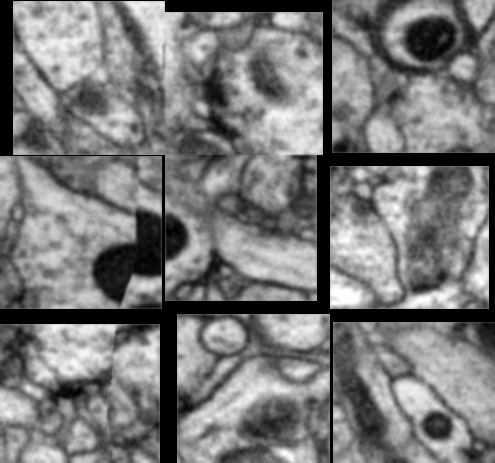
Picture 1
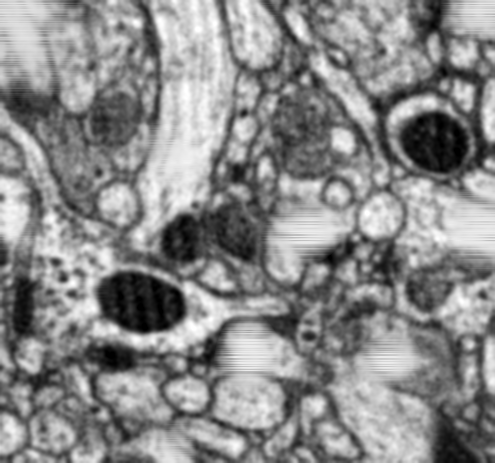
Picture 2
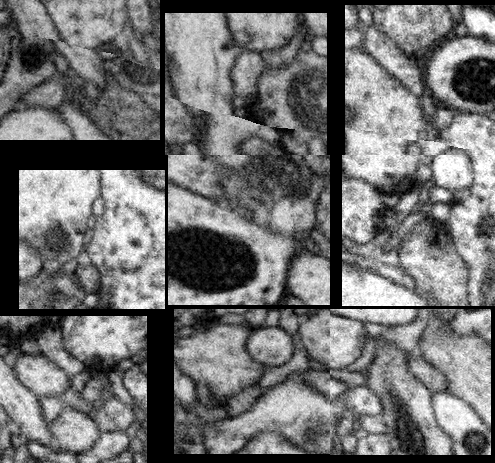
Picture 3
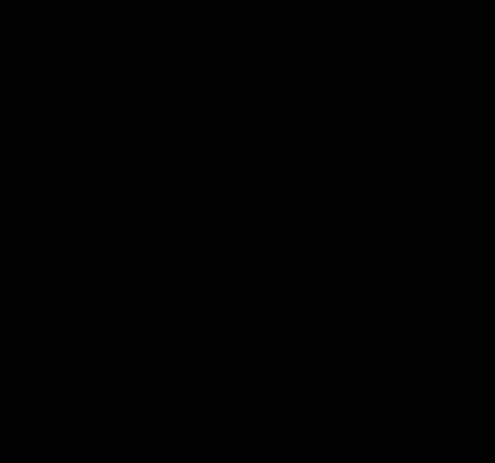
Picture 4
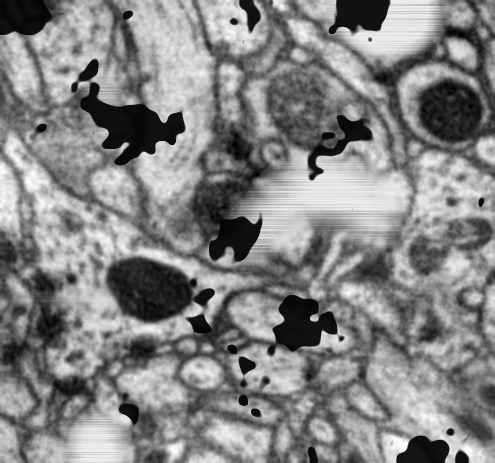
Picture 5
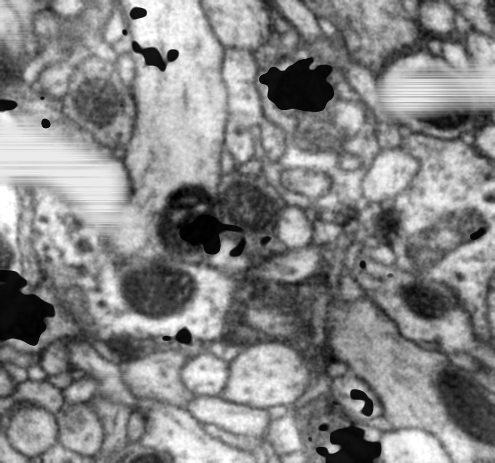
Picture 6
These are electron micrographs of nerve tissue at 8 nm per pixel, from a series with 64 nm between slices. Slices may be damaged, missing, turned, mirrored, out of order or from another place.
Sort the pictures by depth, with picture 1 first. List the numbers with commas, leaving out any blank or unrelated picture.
1, 3, 5, 2, 6

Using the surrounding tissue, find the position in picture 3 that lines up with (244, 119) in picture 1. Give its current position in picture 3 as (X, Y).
(309, 148)

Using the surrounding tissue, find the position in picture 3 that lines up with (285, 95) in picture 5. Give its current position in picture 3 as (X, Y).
(305, 84)

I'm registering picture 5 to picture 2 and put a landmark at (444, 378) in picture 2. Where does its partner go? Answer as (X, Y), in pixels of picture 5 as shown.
(451, 332)

